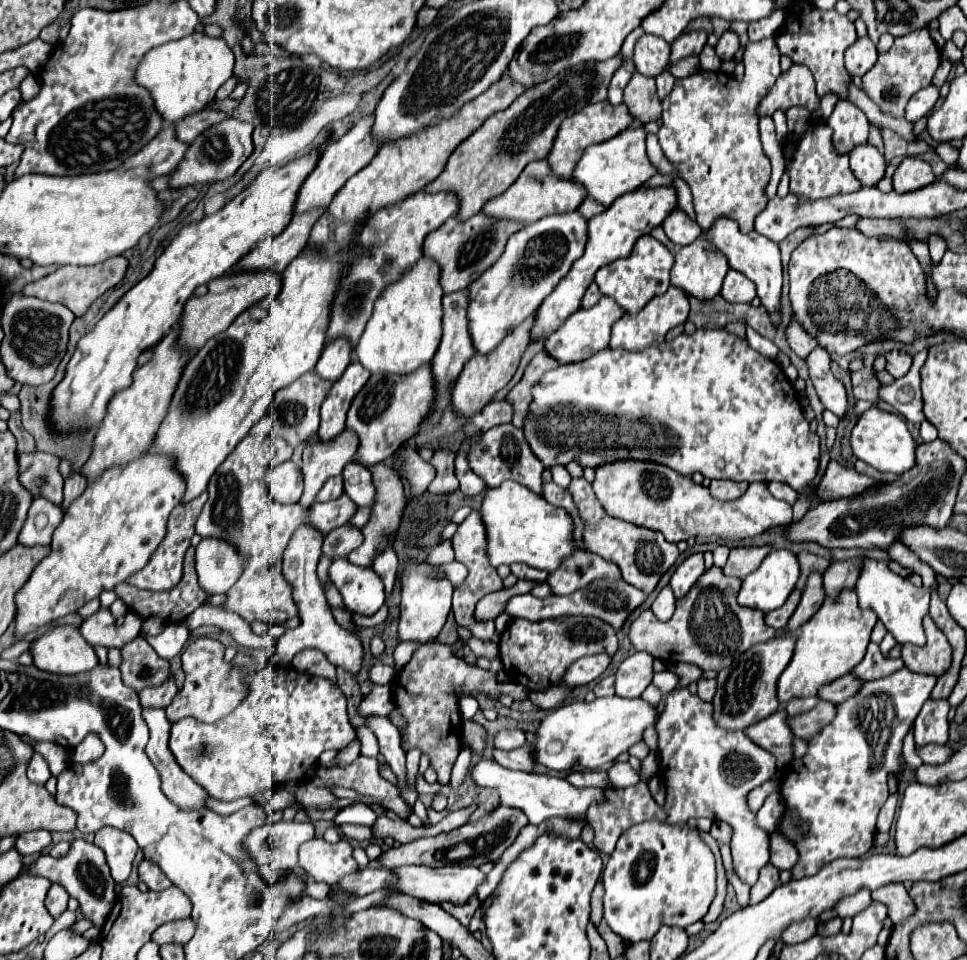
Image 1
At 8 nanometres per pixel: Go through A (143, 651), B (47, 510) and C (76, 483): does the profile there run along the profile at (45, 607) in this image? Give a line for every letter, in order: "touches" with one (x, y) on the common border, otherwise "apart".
A: apart
B: touches (56, 528)
C: touches (76, 499)

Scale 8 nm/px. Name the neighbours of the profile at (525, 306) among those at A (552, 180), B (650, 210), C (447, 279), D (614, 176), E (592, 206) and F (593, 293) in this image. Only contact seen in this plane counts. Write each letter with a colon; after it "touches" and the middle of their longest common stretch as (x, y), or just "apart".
A: touches (549, 214)
B: touches (569, 268)
C: touches (497, 258)
D: apart
E: touches (580, 215)
F: apart

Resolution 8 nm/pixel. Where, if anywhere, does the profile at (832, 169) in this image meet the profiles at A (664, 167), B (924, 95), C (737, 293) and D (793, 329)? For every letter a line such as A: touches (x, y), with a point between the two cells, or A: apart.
A: apart
B: apart
C: apart
D: apart

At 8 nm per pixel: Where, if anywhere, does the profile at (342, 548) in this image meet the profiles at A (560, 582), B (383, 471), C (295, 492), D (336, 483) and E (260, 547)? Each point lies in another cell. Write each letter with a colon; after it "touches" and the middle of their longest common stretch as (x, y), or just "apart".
A: apart
B: touches (362, 541)
C: apart
D: apart
E: touches (336, 528)

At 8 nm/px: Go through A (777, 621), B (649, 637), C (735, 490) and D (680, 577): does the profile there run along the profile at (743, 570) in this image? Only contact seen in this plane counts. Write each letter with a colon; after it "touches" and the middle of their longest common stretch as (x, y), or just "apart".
A: apart
B: touches (730, 575)
C: apart
D: apart

